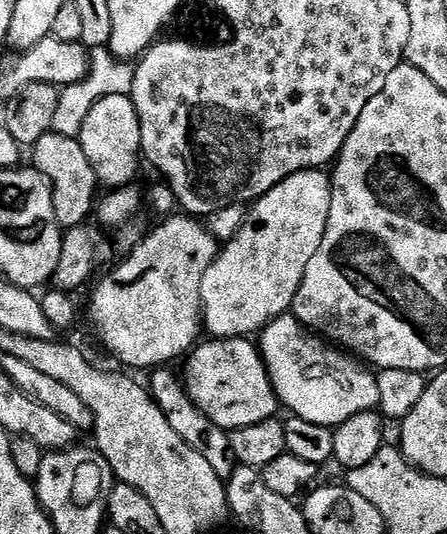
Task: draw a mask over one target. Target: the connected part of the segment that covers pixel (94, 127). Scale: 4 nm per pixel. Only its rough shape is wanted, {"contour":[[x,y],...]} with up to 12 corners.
{"contour":[[131,96],[94,105],[78,138],[96,178],[129,186],[142,161]]}

